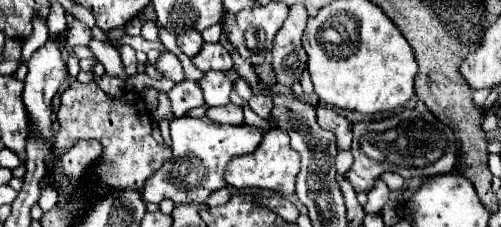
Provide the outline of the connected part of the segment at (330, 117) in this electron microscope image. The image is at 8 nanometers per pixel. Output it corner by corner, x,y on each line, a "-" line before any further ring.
318,107
316,109
318,115
318,123
320,127
332,131
336,135
336,141
340,143
340,149
348,149
348,145
352,143
352,135
350,135
350,121
344,119
342,115
326,109
326,107

